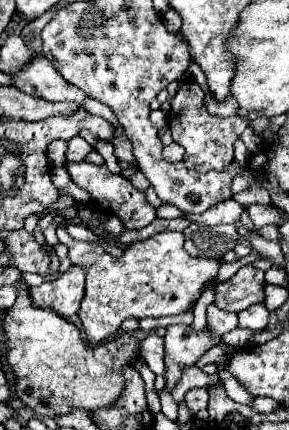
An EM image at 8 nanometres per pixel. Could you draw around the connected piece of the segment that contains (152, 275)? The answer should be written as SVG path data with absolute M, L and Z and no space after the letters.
M65 226L57 228L57 238L61 244L65 244L69 248L67 256L71 260L71 264L85 268L85 284L87 286L85 286L85 296L81 300L79 318L85 328L85 340L93 346L107 340L109 336L113 336L121 328L121 322L125 318L147 318L147 316L161 318L161 316L173 316L173 314L185 312L201 296L203 284L207 280L215 278L217 270L219 270L219 260L189 256L183 248L183 234L175 232L175 230L163 230L143 242L133 242L129 248L123 250L123 256L119 256L119 258L113 258L111 254L107 254L101 248L101 244L73 240L65 232Z

